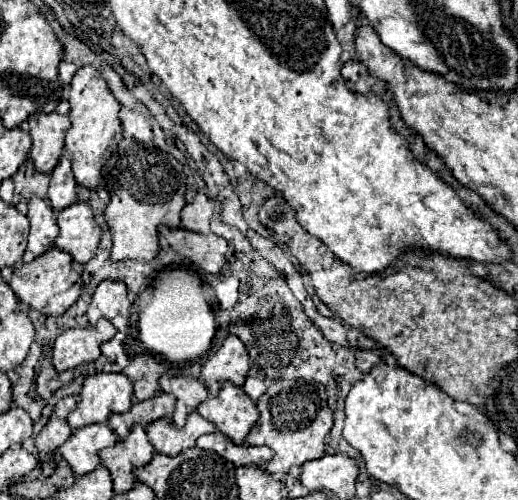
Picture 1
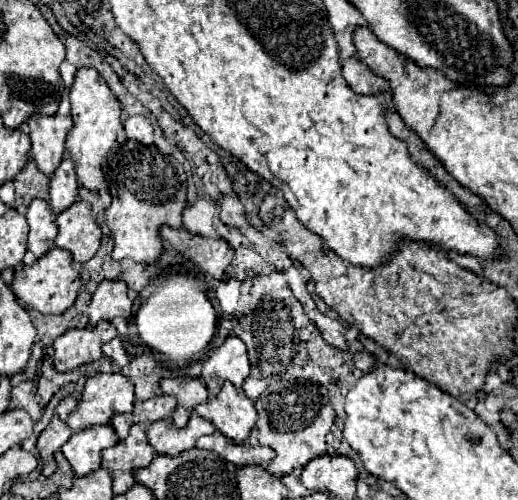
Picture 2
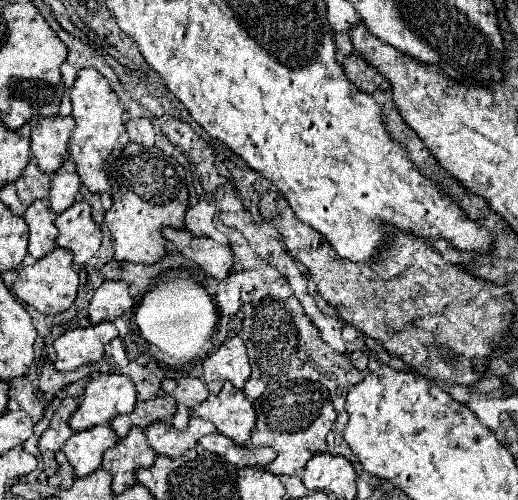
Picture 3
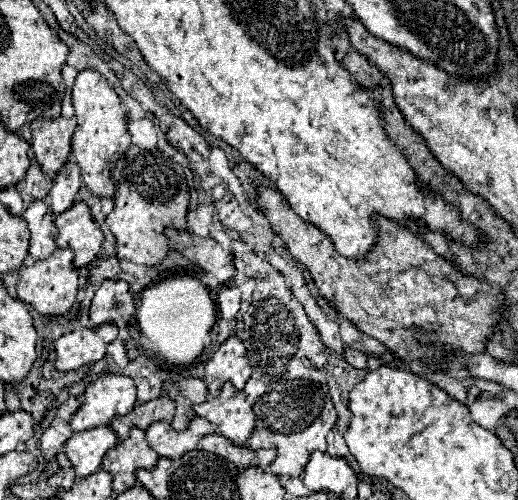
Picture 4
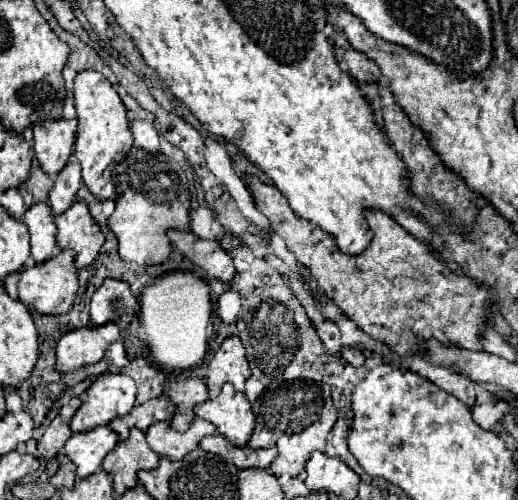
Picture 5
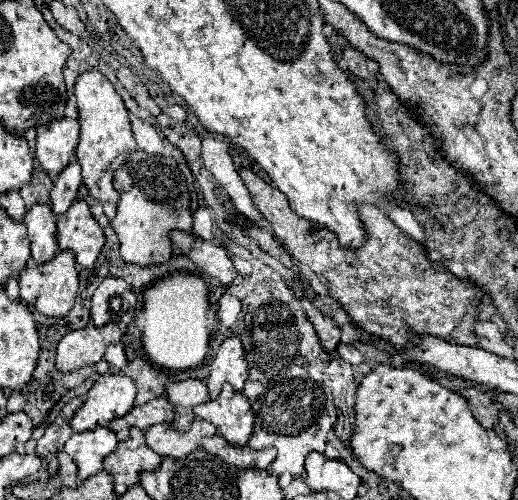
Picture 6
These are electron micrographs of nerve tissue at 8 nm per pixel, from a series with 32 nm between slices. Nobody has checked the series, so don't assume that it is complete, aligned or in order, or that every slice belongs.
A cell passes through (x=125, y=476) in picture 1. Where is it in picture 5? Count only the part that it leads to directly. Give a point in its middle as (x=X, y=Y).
(x=134, y=454)

